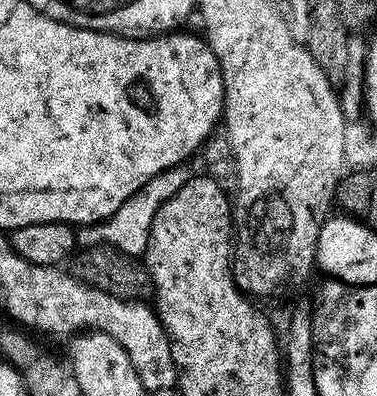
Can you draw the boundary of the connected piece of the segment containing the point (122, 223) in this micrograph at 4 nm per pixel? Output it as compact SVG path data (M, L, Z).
M179 165L156 173L156 177L152 177L152 181L148 181L136 193L132 193L132 197L128 197L128 201L124 201L124 205L120 205L120 209L116 209L116 213L112 213L112 217L104 219L100 223L83 226L77 232L77 246L85 249L105 245L118 247L125 255L145 256L152 221L156 217L160 205L164 205L164 201L168 201L168 197L172 197L172 193L184 189L184 185L192 178L192 171L189 171L188 168L189 166Z

